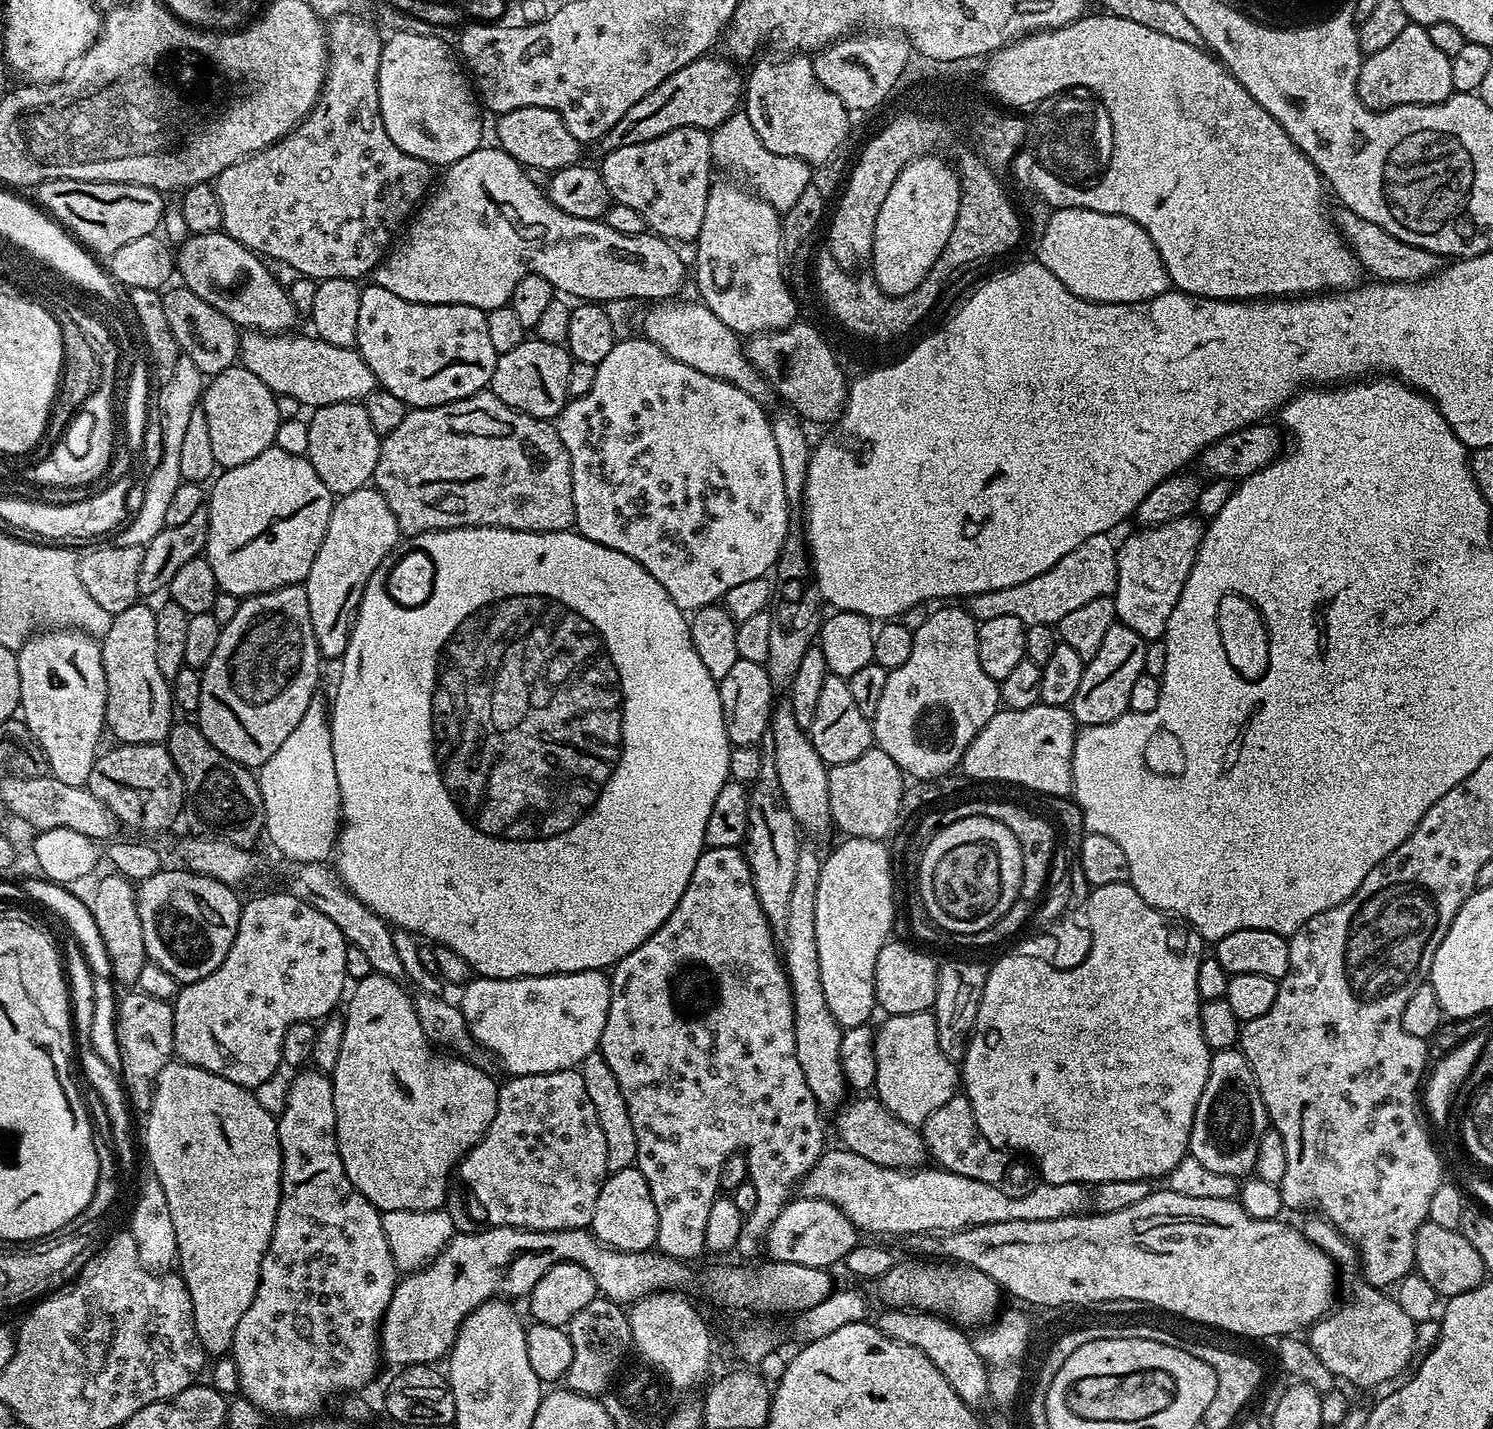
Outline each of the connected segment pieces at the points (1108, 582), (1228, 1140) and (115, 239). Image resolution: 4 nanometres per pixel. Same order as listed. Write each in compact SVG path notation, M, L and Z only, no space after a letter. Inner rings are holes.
M1106 532L1094 534L1094 538L1086 538L1082 546L1070 550L1066 558L1054 562L1054 566L1050 566L1046 574L1038 574L1038 578L1030 578L1030 582L1022 582L1018 586L1006 586L1006 590L990 590L986 594L967 597L966 608L977 622L1009 616L1018 618L1018 622L1022 622L1025 626L1029 624L1059 625L1060 620L1066 618L1066 614L1070 614L1070 610L1078 610L1078 606L1083 606L1086 602L1094 602L1094 598L1099 596L1112 596L1115 593L1118 582L1118 562L1116 561L1118 548L1115 543L1112 545L1112 538Z
M1239 1047L1213 1052L1210 1078L1206 1078L1202 1098L1198 1098L1198 1106L1194 1110L1194 1122L1188 1143L1190 1155L1198 1158L1198 1162L1202 1162L1202 1166L1214 1170L1214 1174L1230 1174L1237 1178L1247 1177L1255 1169L1260 1140L1264 1133L1269 1131L1269 1128L1268 1111L1262 1102L1258 1082L1246 1062L1246 1058L1240 1053Z
M45 180L34 195L43 211L67 229L89 253L100 258L111 258L114 250L126 246L126 242L134 242L134 238L153 235L161 227L166 205L165 197L150 186L122 182Z

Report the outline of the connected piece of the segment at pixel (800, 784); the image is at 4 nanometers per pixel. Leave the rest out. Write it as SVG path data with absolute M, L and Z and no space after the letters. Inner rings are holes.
M786 702L775 705L770 731L777 746L775 765L778 779L781 782L782 794L785 795L786 805L797 825L805 832L824 832L832 824L830 815L830 794L828 793L828 769L824 759L814 750L809 733L798 726L794 719L794 710Z

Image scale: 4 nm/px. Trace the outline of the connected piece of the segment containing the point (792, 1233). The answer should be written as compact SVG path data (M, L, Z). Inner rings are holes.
M805 1195L789 1200L770 1226L766 1239L768 1252L772 1255L769 1257L773 1261L827 1269L831 1269L832 1264L843 1262L857 1242L858 1229L846 1214L842 1214L842 1210L838 1210L838 1206Z

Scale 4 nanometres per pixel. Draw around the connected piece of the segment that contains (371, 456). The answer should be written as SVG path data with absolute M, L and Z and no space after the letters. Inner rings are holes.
M363 403L322 406L311 413L309 428L308 461L318 470L318 478L326 482L333 497L339 498L359 488L369 487L374 470L378 466L378 454L382 437L370 426Z

